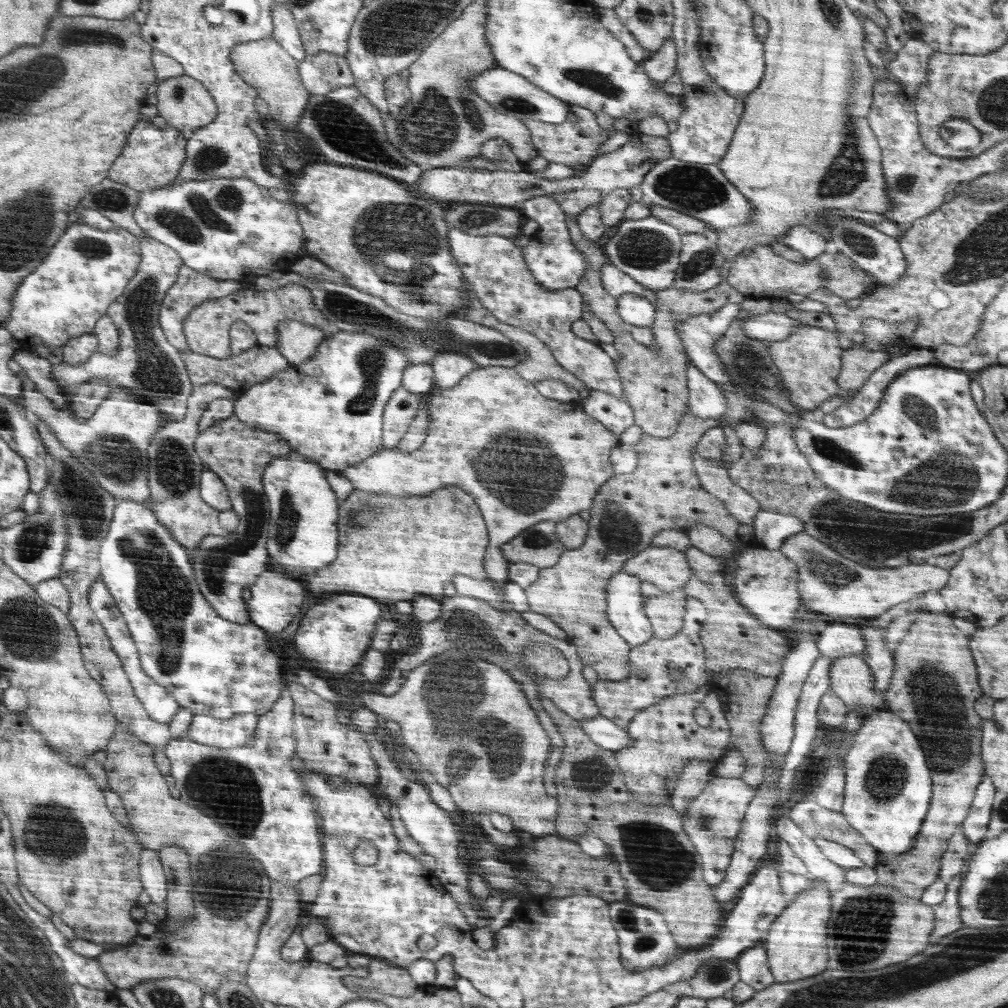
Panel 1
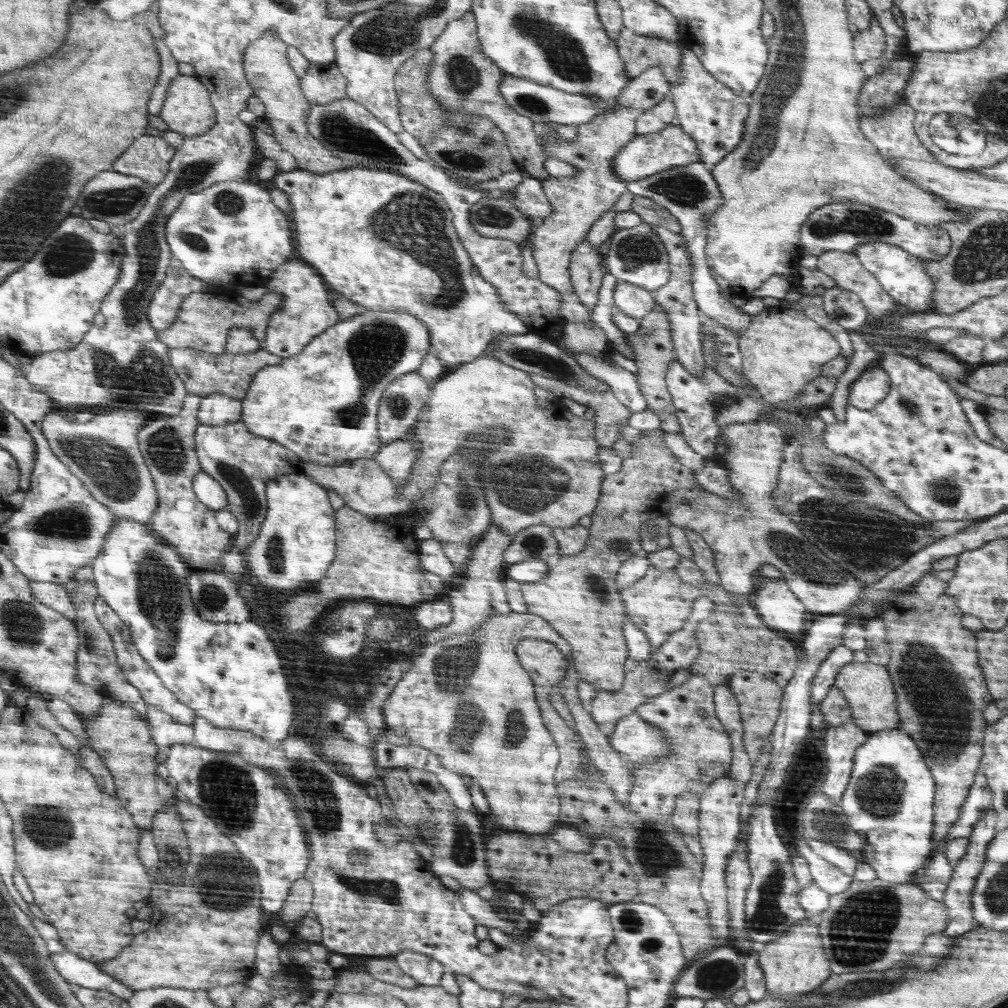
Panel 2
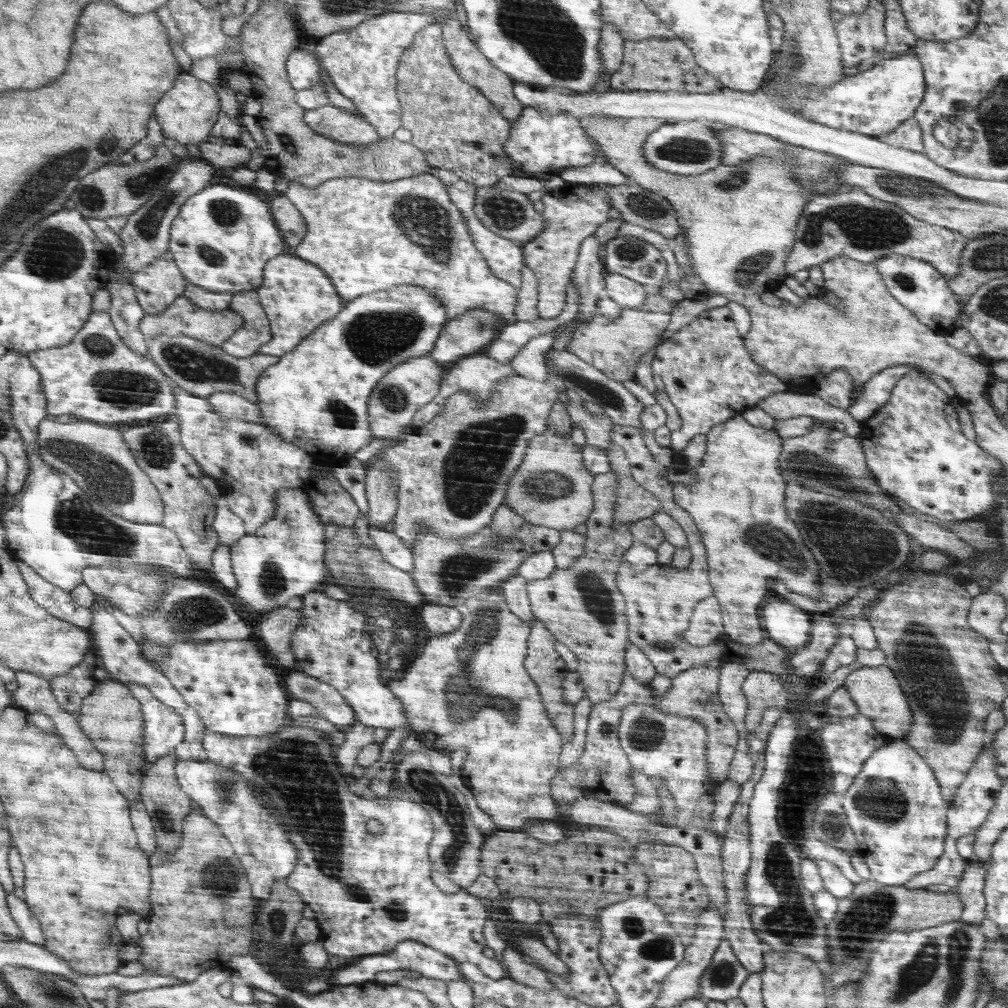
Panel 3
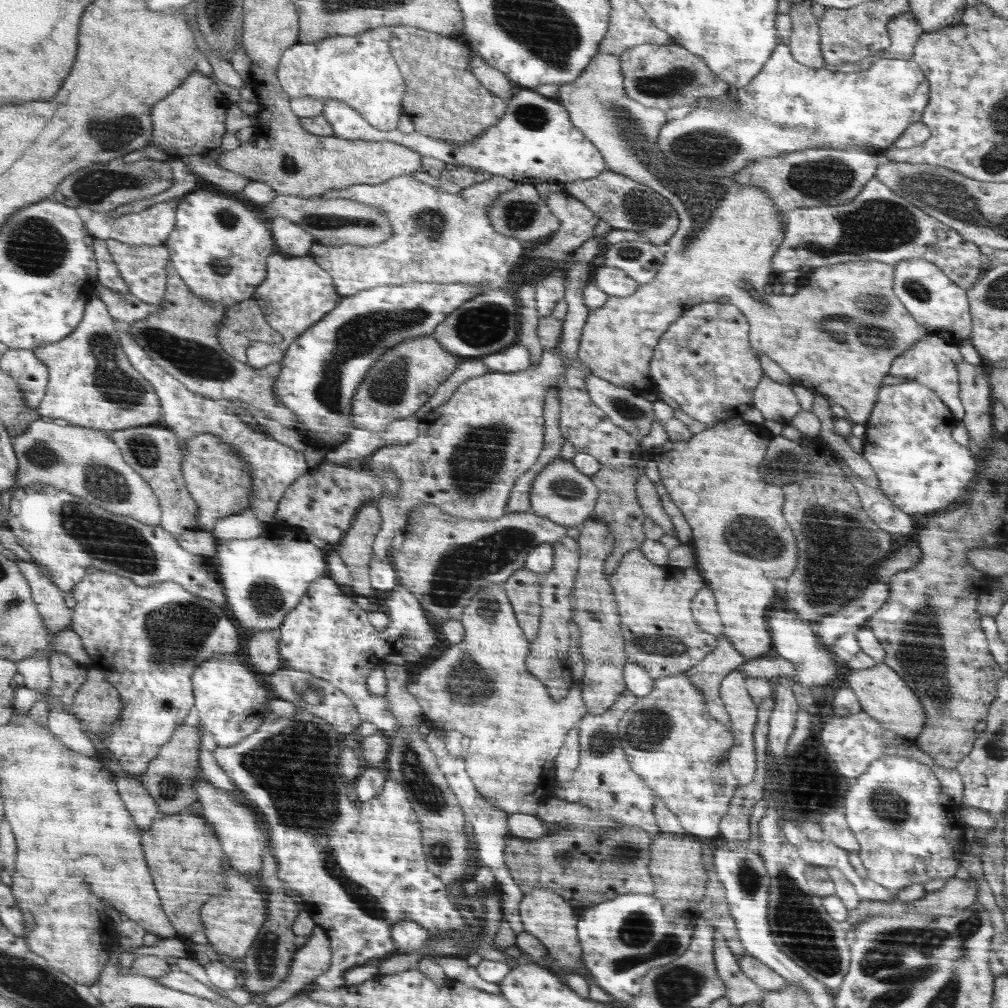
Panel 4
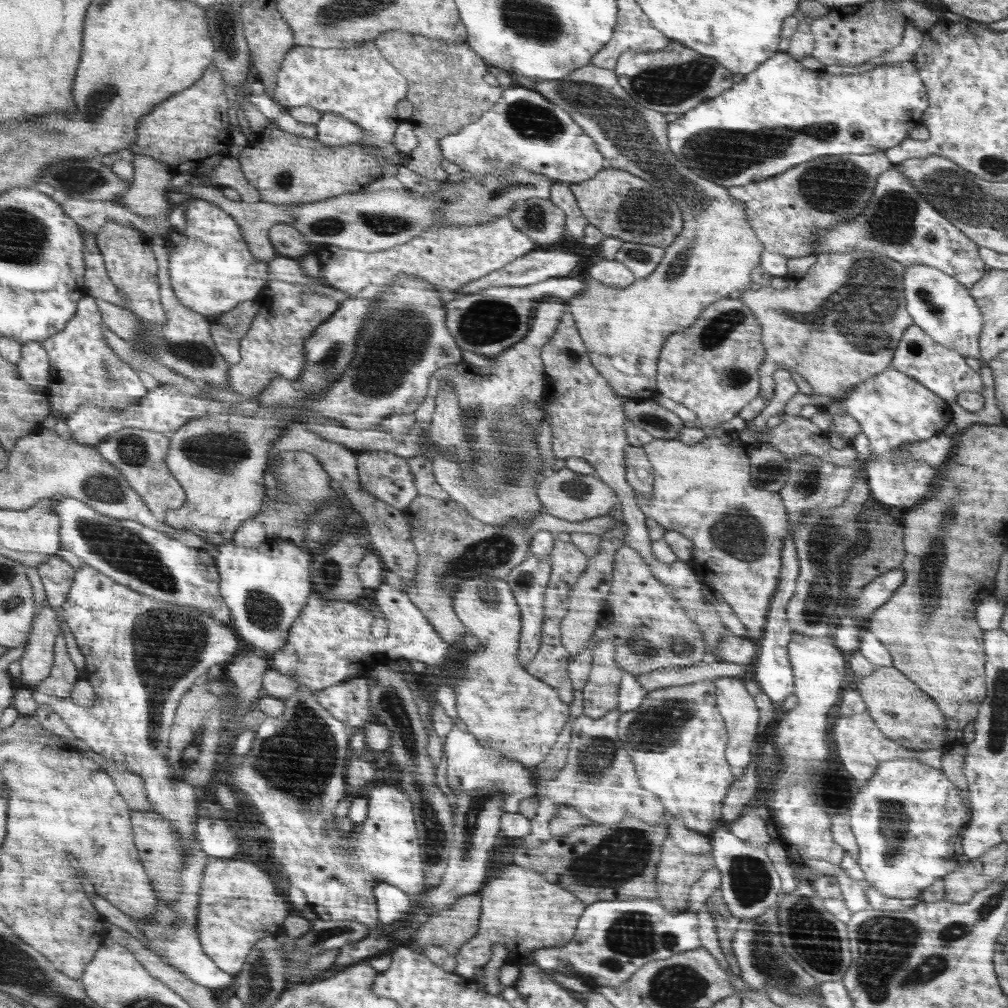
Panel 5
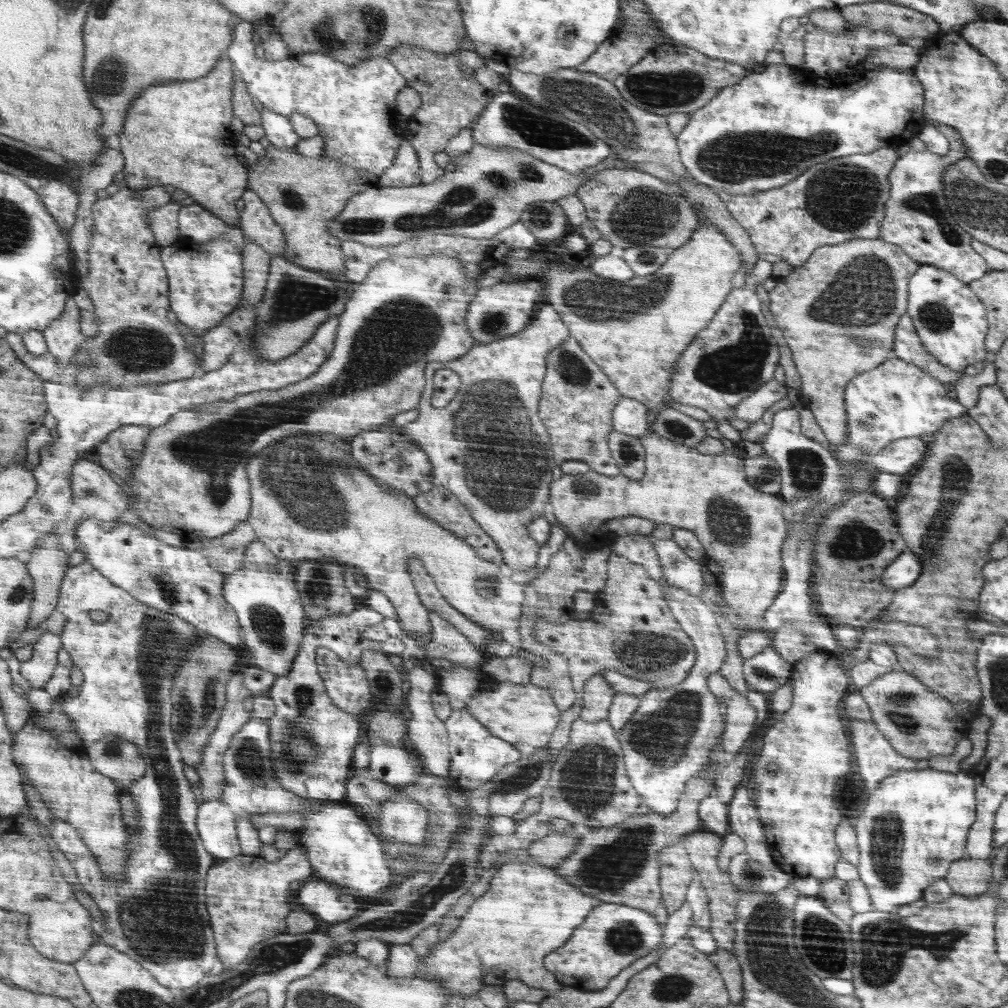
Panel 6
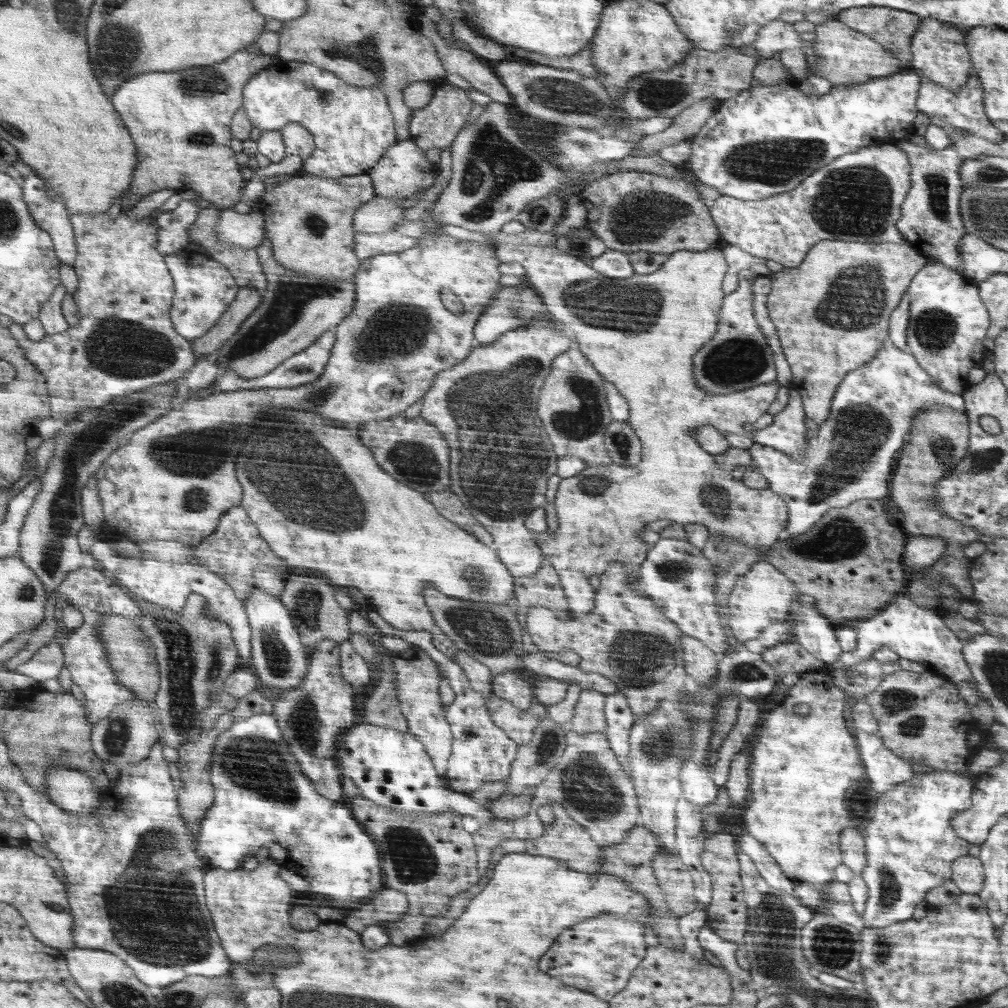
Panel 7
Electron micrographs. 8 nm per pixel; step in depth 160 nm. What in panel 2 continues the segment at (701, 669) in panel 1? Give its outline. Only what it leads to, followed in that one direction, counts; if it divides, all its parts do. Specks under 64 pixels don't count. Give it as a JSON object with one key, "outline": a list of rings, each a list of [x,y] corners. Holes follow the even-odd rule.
{"outline":[[[708,597],[698,599],[698,604],[694,604],[694,616],[690,616],[690,624],[686,624],[686,628],[682,628],[682,632],[674,632],[674,640],[670,640],[670,644],[666,644],[666,648],[658,647],[655,651],[652,650],[649,659],[643,661],[627,660],[625,682],[620,691],[597,691],[595,697],[588,704],[588,710],[600,725],[602,733],[610,736],[617,724],[626,716],[632,715],[638,707],[648,703],[649,699],[654,699],[658,695],[684,684],[691,677],[691,666],[699,653],[696,632],[700,624],[712,615],[712,610],[714,610],[714,603]]]}

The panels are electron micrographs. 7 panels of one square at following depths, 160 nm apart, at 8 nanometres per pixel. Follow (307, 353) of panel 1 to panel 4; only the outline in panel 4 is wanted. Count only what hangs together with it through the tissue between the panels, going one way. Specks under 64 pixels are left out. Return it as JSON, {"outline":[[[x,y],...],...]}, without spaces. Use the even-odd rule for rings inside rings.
{"outline":[[[281,252],[274,253],[268,260],[267,275],[258,286],[252,298],[259,304],[266,322],[282,337],[278,344],[265,342],[250,343],[246,349],[246,363],[250,368],[264,368],[272,363],[282,363],[287,352],[302,334],[310,330],[313,324],[324,319],[341,300],[333,283],[332,274],[326,272],[308,254],[306,256],[286,256]]]}

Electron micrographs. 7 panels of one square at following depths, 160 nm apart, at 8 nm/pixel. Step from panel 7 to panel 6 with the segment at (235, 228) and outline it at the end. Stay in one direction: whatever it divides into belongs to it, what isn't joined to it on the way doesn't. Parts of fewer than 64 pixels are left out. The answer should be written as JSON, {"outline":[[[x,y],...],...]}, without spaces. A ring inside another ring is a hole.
{"outline":[[[246,190],[241,198],[244,200],[244,211],[237,226],[244,238],[262,246],[269,255],[283,256],[288,241],[284,229],[269,212],[269,207],[253,190]]]}

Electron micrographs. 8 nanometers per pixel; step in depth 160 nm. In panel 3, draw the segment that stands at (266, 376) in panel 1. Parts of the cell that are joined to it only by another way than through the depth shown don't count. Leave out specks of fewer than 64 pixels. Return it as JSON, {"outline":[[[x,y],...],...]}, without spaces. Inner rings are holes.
{"outline":[[[162,334],[148,340],[149,357],[157,364],[169,381],[196,396],[209,397],[214,392],[234,392],[258,404],[258,384],[264,372],[280,362],[278,356],[254,354],[237,358],[218,345],[208,344],[192,336]]]}

